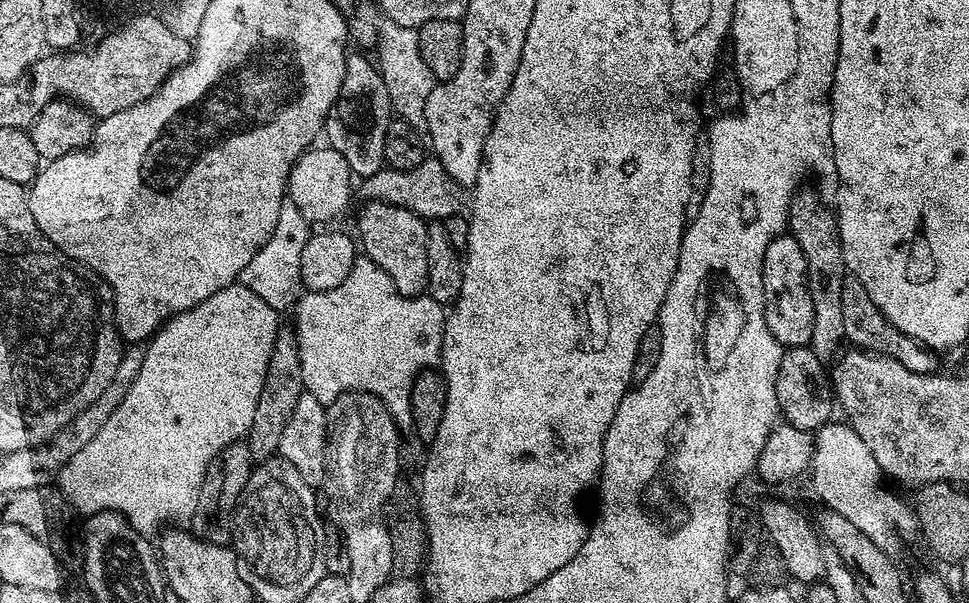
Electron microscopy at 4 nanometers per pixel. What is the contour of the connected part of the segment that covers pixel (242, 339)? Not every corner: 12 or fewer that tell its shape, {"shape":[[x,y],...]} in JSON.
{"shape":[[239,282],[173,316],[60,471],[81,517],[187,525],[282,327]]}

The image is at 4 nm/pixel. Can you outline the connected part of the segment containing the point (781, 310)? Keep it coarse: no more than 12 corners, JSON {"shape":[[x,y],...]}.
{"shape":[[790,234],[762,258],[764,319],[781,348],[814,334],[806,254]]}

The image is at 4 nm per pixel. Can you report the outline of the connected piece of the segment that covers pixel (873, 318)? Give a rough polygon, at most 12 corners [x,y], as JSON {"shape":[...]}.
{"shape":[[854,278],[842,286],[844,339],[853,349],[937,371],[937,353],[895,328]]}

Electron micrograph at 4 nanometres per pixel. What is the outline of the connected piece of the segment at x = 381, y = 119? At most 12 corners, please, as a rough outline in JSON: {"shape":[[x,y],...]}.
{"shape":[[349,55],[322,129],[356,178],[385,167],[380,69]]}

